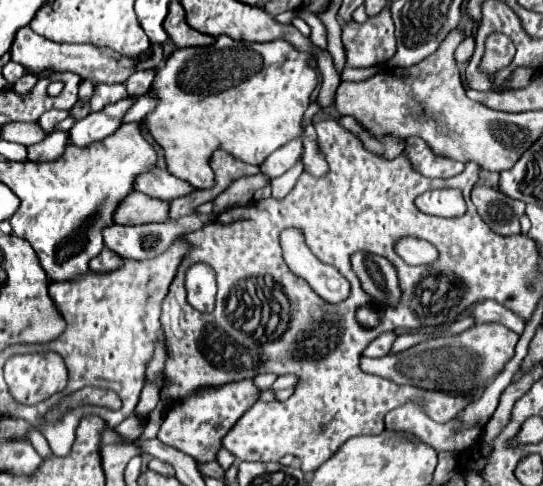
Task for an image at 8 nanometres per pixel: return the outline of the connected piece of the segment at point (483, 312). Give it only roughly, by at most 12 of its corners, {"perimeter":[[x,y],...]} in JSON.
{"perimeter":[[495,300],[477,302],[475,324],[497,322],[517,334],[525,320]]}

